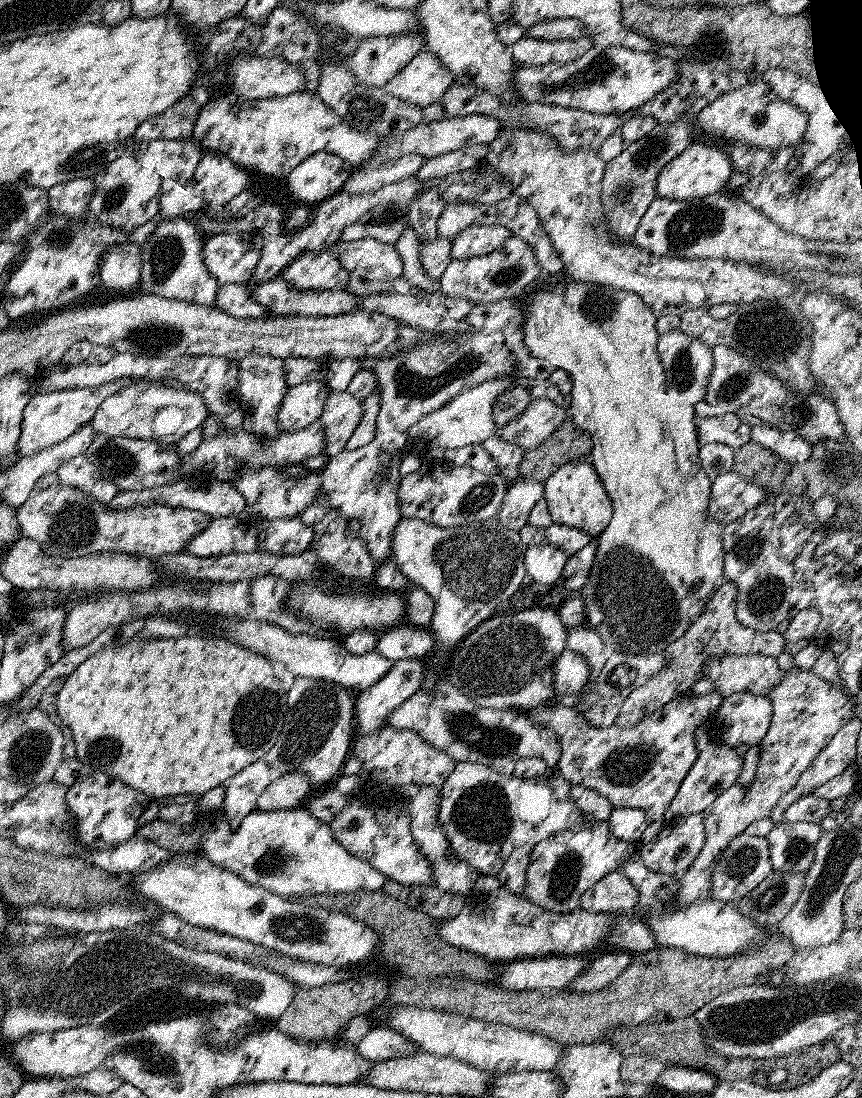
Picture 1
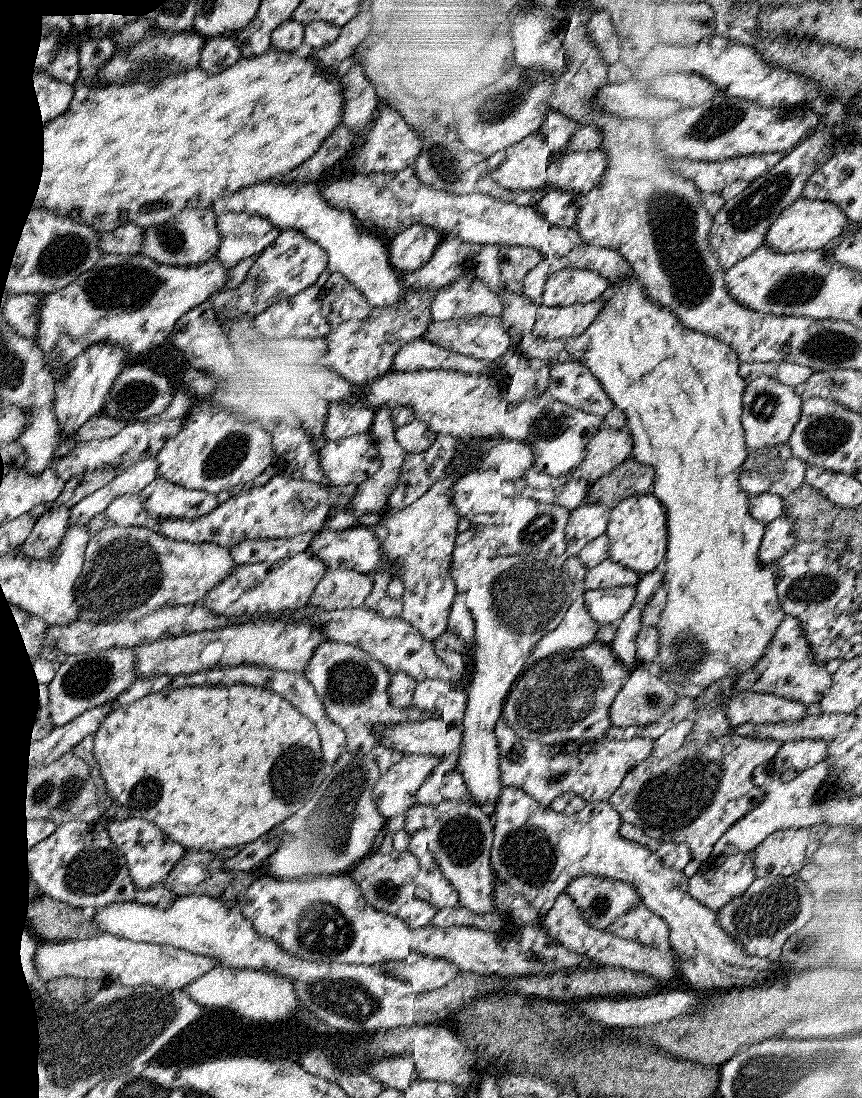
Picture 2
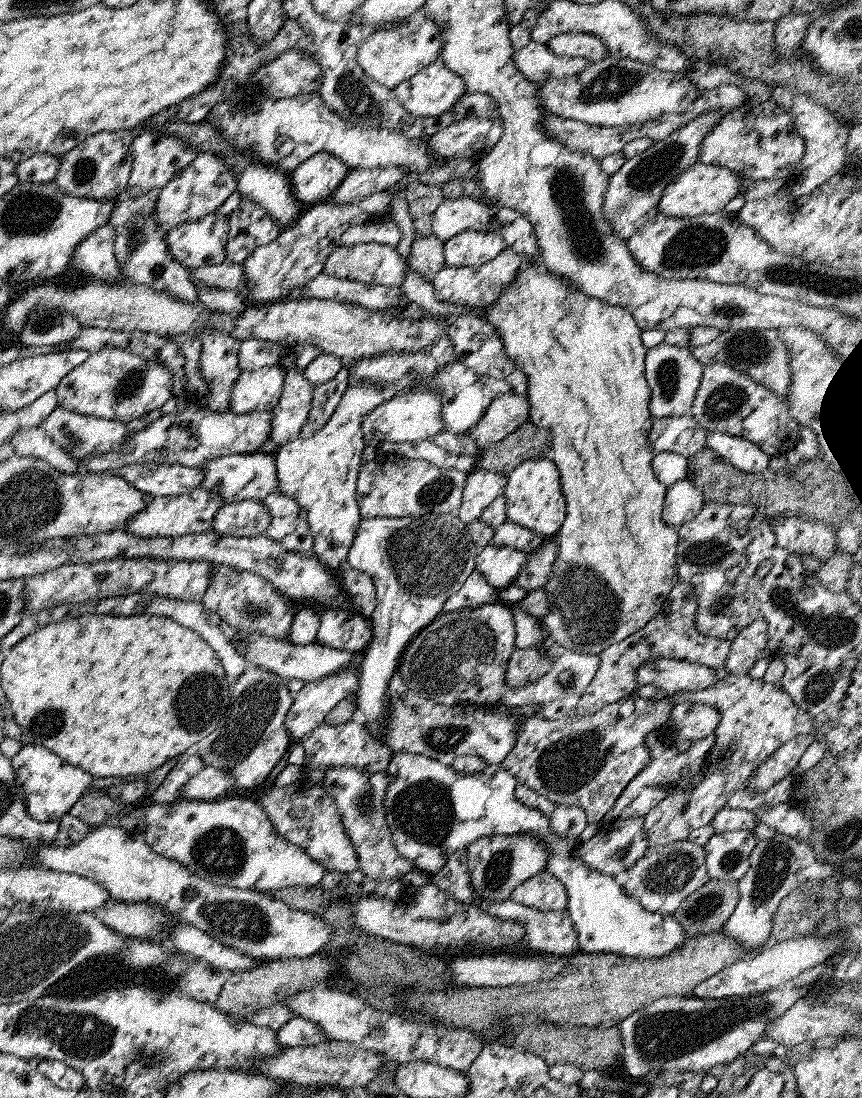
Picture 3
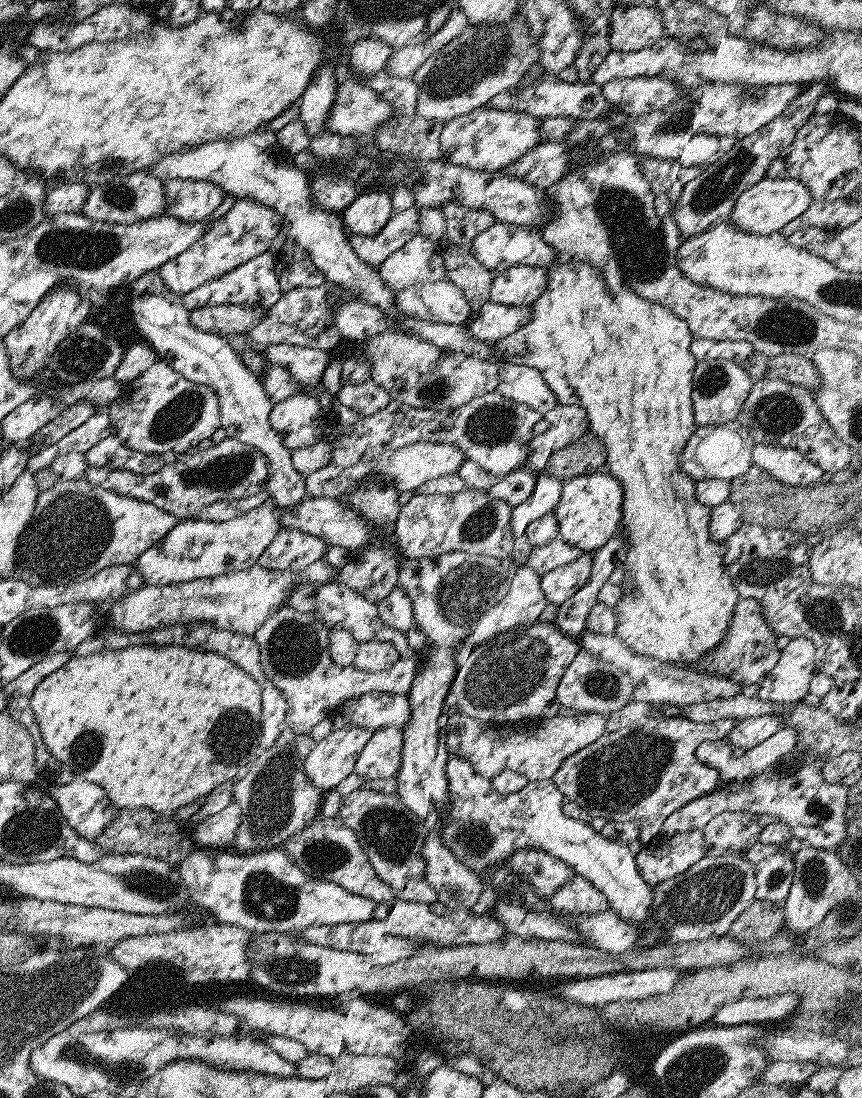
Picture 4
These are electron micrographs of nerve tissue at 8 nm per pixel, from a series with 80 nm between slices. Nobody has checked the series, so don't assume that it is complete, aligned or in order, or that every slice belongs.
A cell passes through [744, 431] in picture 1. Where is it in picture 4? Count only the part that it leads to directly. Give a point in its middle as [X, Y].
[722, 451]

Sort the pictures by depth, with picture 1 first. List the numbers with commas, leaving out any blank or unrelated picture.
1, 3, 2, 4

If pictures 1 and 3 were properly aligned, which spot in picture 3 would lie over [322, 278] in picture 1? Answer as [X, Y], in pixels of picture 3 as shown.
[289, 264]

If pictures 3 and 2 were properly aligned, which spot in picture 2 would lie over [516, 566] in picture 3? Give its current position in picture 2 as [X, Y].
[618, 604]

